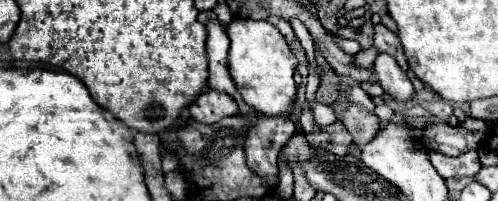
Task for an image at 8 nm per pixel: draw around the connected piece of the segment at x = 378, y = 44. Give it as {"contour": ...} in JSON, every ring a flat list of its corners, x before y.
{"contour":[[382,24,374,26,374,48,378,52,386,52,390,56,396,58,396,62,400,64,400,68,406,72,408,70,408,62,404,60,404,52,400,46,400,40,396,38,396,34,392,34,388,28,384,28]]}

